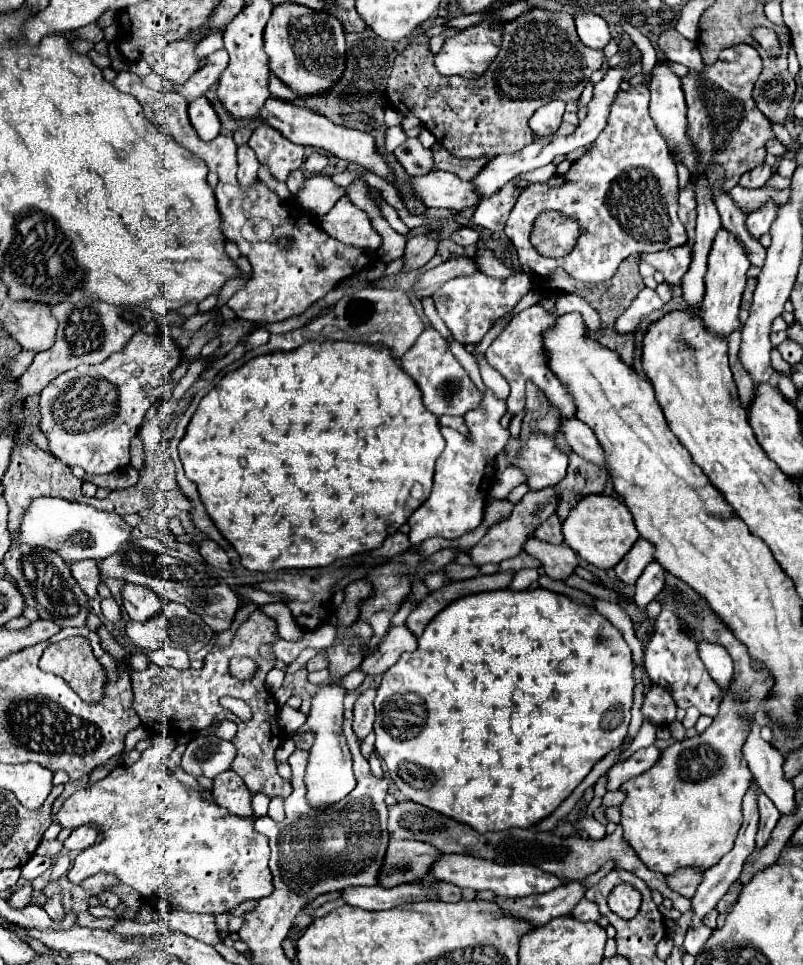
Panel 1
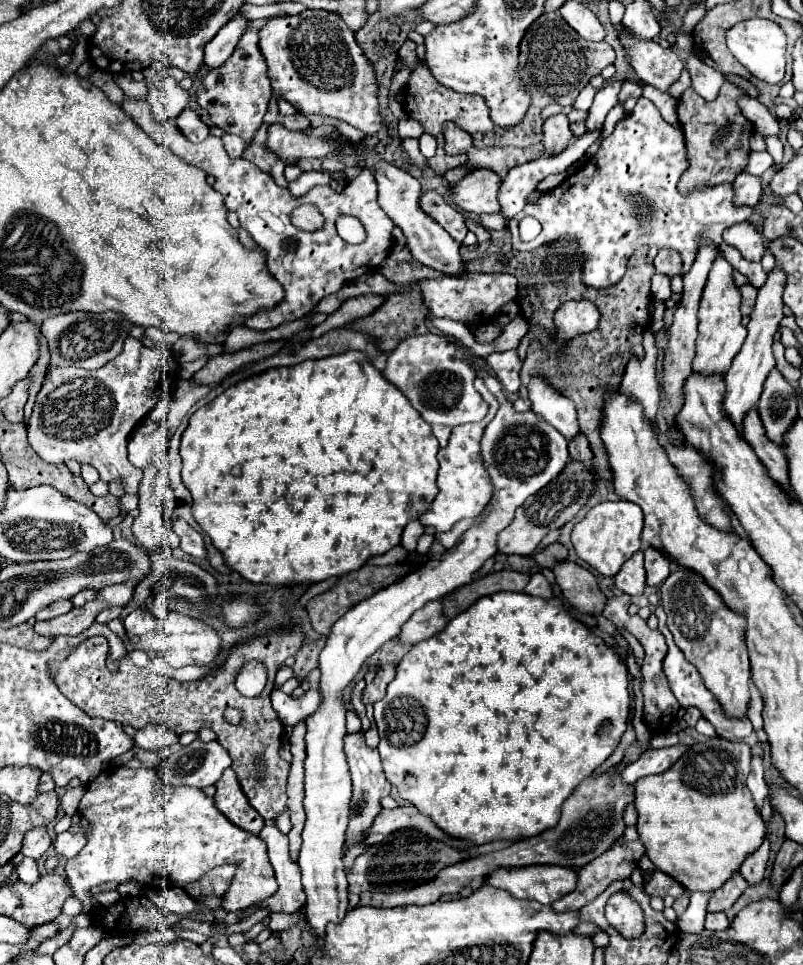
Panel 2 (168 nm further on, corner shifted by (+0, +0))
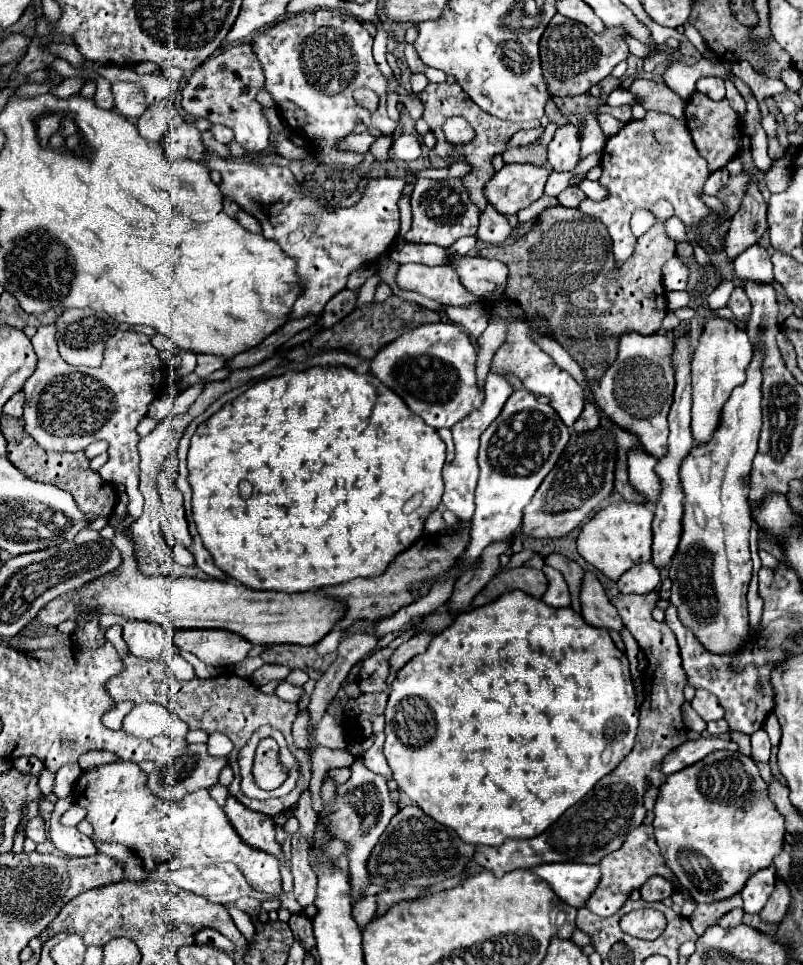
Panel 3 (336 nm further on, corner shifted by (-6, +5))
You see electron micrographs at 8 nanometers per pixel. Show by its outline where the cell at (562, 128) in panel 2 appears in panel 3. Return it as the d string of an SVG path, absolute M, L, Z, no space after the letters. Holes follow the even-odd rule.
M561 126L557 128L551 144L549 144L549 160L547 164L555 172L569 172L575 170L579 164L579 136L577 136L577 126Z

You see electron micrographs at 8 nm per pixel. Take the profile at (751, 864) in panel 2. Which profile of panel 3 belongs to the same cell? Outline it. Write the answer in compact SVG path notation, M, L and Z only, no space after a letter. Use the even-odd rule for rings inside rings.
M769 866L767 870L761 870L759 874L753 874L749 878L747 886L741 892L743 910L749 912L749 914L757 914L765 906L773 888L775 888L775 870L773 870L773 866Z

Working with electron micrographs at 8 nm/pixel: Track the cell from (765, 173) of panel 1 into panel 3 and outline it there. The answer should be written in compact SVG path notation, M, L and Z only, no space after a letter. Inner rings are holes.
M751 182L743 198L743 206L731 218L731 228L725 236L727 260L733 262L743 250L757 244L763 238L765 230L767 230L767 204L757 184Z

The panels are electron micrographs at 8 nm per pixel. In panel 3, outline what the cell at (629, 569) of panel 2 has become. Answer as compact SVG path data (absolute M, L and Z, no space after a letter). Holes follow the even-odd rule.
M647 562L647 564L639 564L627 570L619 578L617 588L621 594L647 594L657 588L659 580L661 580L659 570L651 562Z

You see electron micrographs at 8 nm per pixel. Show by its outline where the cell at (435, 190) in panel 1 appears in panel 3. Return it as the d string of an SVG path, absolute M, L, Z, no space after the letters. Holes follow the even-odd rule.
M507 164L489 180L485 196L501 214L517 214L543 196L551 170L535 164Z

